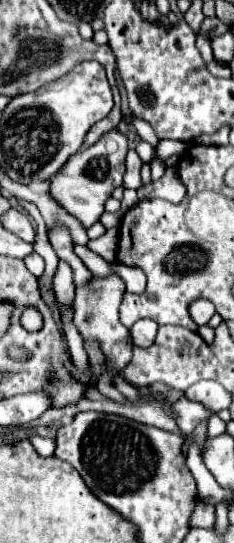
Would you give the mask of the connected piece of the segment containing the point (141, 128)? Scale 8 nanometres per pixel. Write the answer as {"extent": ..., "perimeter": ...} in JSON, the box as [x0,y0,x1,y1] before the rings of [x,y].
{"extent":[132,119,160,145],"perimeter":[[[132,119],[132,125],[136,127],[136,133],[144,139],[144,141],[148,141],[150,145],[158,145],[160,143],[160,139],[156,137],[156,133],[154,133],[154,129],[150,127],[150,123],[146,123],[146,121],[142,121],[142,119]]]}

